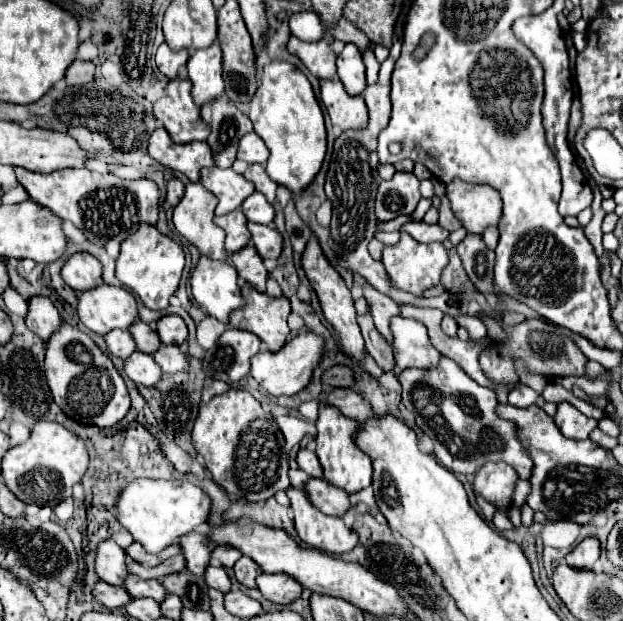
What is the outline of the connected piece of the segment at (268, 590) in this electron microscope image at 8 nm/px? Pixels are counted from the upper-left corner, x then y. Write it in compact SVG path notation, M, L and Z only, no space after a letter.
M261 574L257 578L257 588L261 594L275 604L291 604L303 592L303 586L289 574Z

